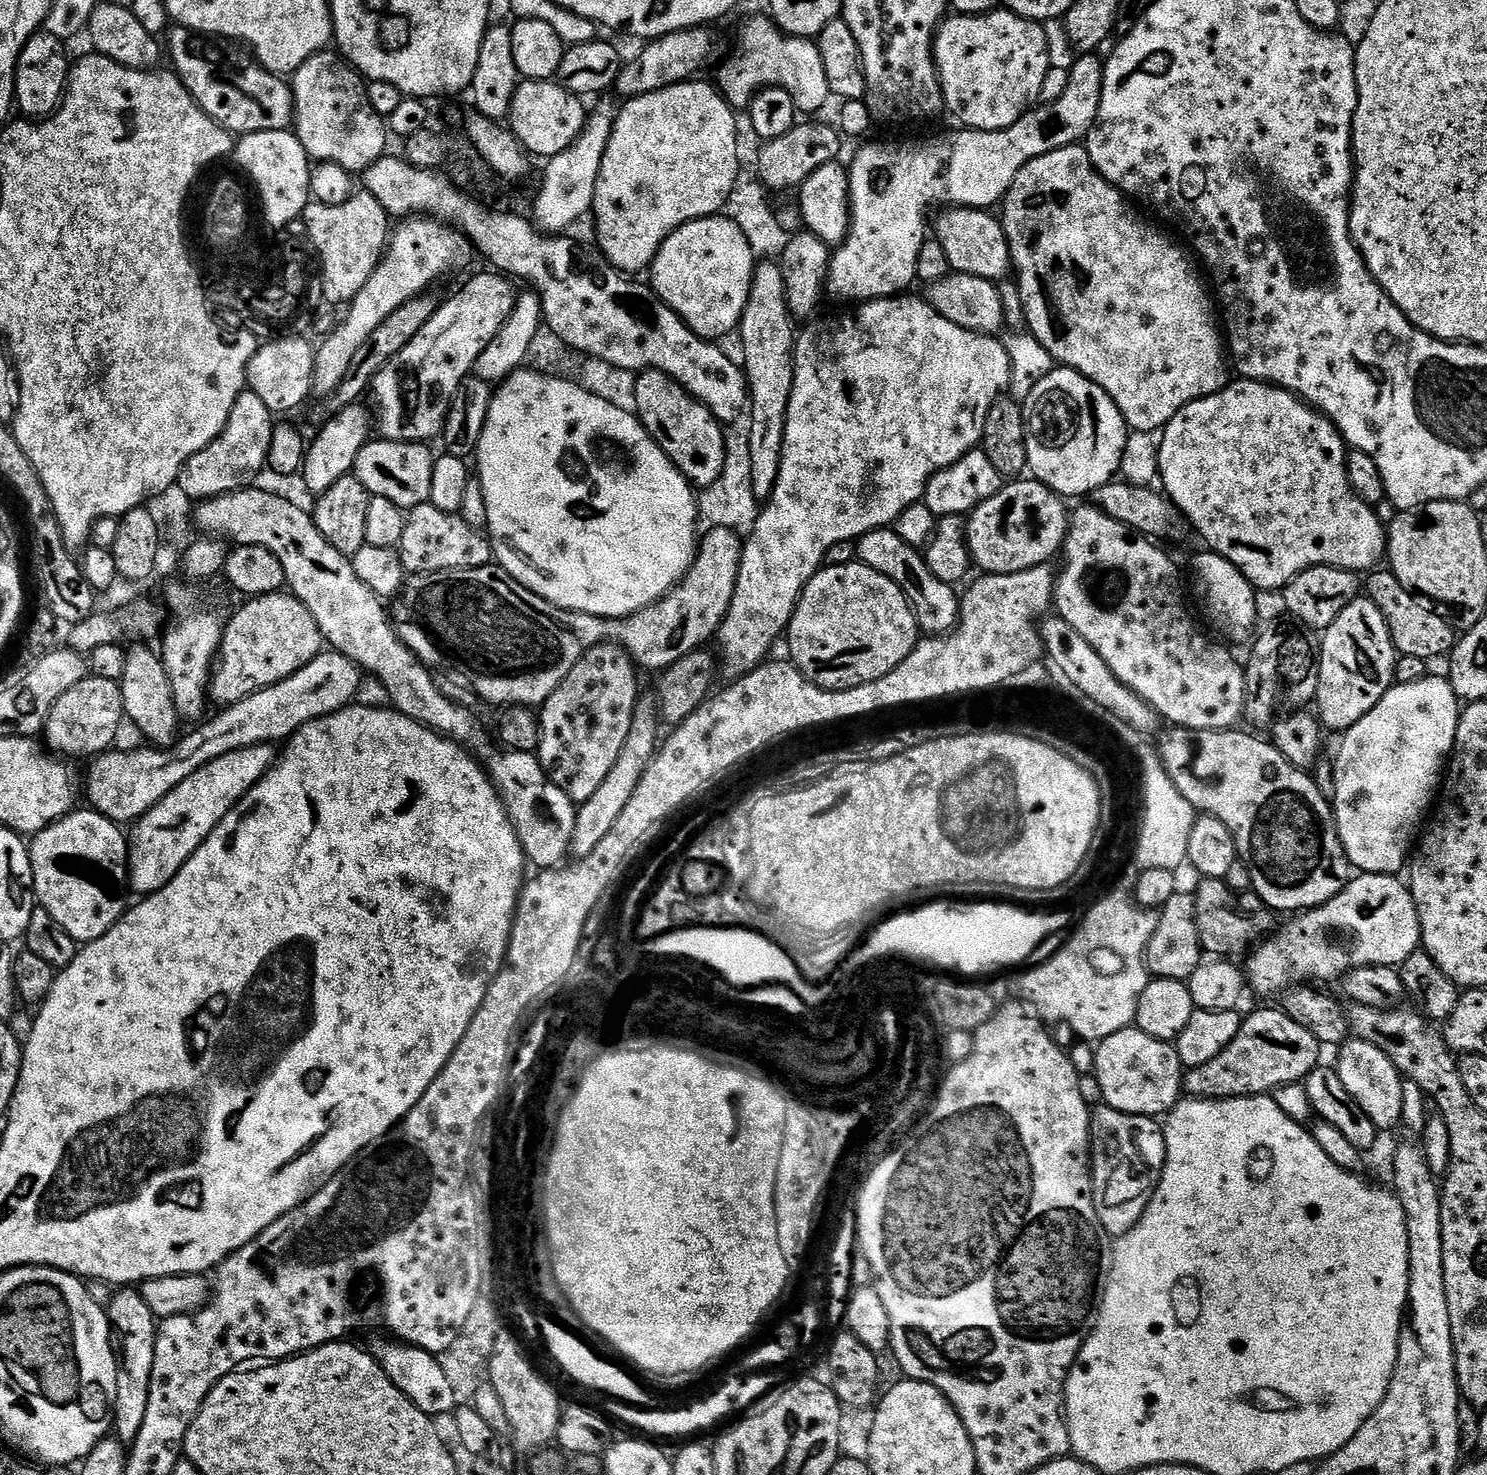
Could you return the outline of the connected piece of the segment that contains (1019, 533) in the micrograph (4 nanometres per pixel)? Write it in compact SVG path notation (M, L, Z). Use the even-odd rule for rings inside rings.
M1016 478L1011 482L1005 483L990 498L986 498L979 504L977 508L973 508L966 520L966 541L968 552L971 556L971 563L984 574L993 576L1009 576L1015 572L1022 570L1030 570L1038 568L1049 563L1063 549L1064 542L1068 538L1068 529L1070 527L1069 509L1064 509L1065 501L1057 496L1052 489L1035 478ZM1040 524L1048 524L1048 528L1052 528L1052 536L1048 536L1048 528L1040 528ZM1040 536L1048 536L1048 544L1052 544L1052 548L1036 548L1036 540L1040 540Z

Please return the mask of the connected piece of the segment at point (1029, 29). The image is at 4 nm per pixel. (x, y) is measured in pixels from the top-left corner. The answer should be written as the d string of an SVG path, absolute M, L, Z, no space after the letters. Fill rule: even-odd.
M993 10L991 12L983 12L981 16L961 16L952 14L941 23L936 29L934 43L932 46L932 59L936 61L936 78L940 82L940 89L944 95L945 109L950 113L953 112L961 121L963 127L976 128L980 132L1000 132L1004 128L1009 128L1014 122L1018 122L1021 116L1025 115L1026 109L1031 105L1031 100L1041 95L1043 80L1047 76L1049 65L1047 38L1044 33L1043 23L1035 20L1028 20L1025 16L1018 16L1015 12L1007 10Z

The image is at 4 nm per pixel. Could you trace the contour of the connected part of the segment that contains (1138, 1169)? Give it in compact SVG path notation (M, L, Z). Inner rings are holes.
M1107 1106L1093 1107L1090 1112L1090 1171L1092 1204L1101 1229L1115 1234L1129 1232L1144 1213L1146 1201L1154 1188L1154 1177L1164 1167L1164 1133L1150 1116L1135 1116Z

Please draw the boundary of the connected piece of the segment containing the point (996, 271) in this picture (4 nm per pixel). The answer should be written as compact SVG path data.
M952 206L940 216L936 224L936 236L940 239L940 248L948 259L952 272L961 272L977 276L983 280L1000 282L1010 272L1010 257L1007 241L1004 238L1003 225L999 219L991 216L991 211L979 208Z

